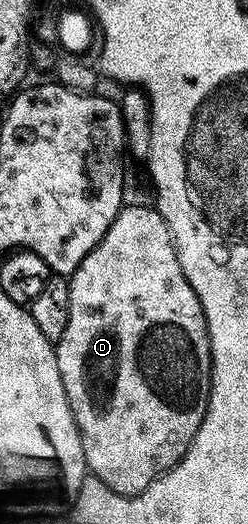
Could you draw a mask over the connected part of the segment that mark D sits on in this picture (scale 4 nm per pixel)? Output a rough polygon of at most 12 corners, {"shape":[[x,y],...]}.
{"shape":[[121,207],[54,344],[85,468],[141,495],[212,346],[159,211]]}

